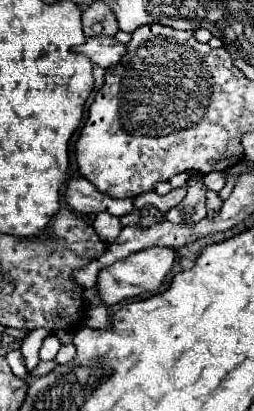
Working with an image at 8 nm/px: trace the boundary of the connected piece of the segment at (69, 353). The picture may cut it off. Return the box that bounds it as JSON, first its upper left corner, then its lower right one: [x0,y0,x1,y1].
[55,343,77,363]

